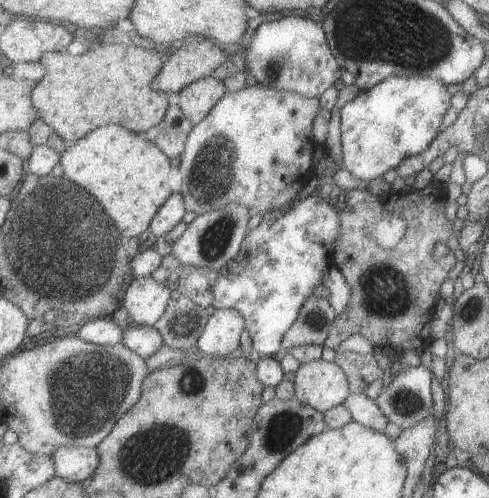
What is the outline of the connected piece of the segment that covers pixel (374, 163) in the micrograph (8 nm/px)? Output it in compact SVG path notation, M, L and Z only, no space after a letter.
M390 76L369 90L356 90L342 104L342 143L344 164L354 178L367 182L381 178L389 170L397 170L410 156L425 152L439 136L443 118L451 108L453 93L435 77Z

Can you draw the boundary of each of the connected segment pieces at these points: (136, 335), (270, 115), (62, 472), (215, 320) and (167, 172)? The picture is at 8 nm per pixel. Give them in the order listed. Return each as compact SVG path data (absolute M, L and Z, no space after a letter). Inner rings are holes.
M136 325L125 329L124 343L146 359L151 358L166 344L157 327L149 325Z
M261 83L234 93L229 92L203 122L195 125L181 156L180 191L185 197L186 209L204 215L237 201L247 205L252 215L262 214L265 217L271 212L289 208L291 202L298 200L293 198L309 184L314 167L317 166L320 147L313 137L313 122L321 108L319 97L310 99L299 93L280 91Z
M62 446L52 457L56 462L57 476L69 482L83 482L98 470L100 452L93 447Z
M212 310L206 329L196 346L206 356L227 356L241 346L242 334L245 330L246 318L240 310Z
M111 124L93 130L91 134L87 134L87 138L80 138L75 144L69 143L67 150L62 152L60 164L63 176L91 190L91 194L99 198L99 202L121 229L122 235L127 238L143 238L149 232L162 204L174 193L171 188L171 176L175 169L171 167L171 157L167 156L157 144L147 140L143 134L129 132L123 126Z

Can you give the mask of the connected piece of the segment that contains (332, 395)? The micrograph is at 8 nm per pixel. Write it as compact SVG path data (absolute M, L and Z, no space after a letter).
M336 360L302 364L294 380L296 398L324 413L343 404L351 394L348 376Z

